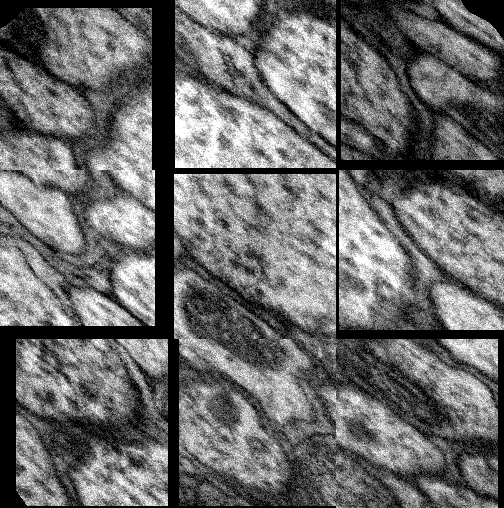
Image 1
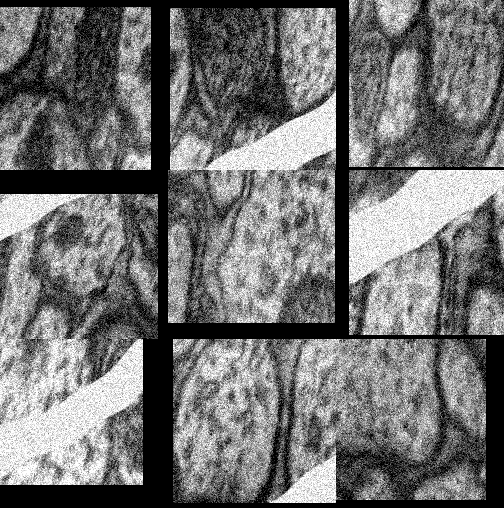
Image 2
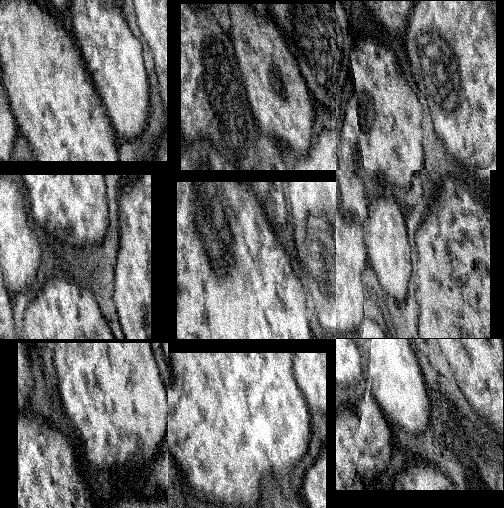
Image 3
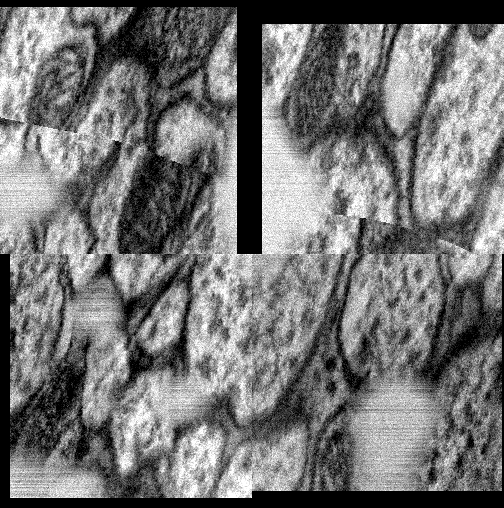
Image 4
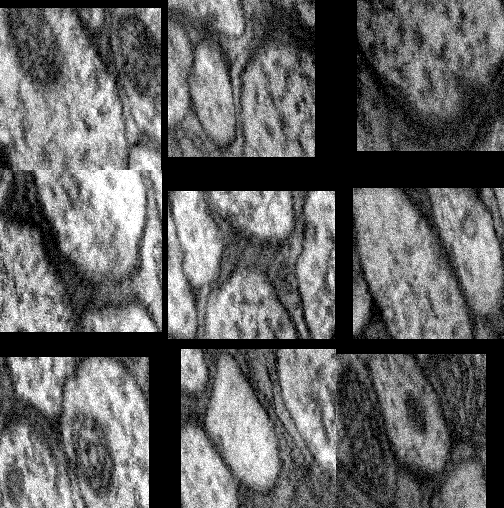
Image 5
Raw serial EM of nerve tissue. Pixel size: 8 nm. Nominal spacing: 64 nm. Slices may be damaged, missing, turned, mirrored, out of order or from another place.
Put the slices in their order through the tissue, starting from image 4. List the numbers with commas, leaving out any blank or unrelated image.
4, 1, 2, 3, 5

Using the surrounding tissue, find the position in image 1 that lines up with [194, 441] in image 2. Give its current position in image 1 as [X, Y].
[327, 44]

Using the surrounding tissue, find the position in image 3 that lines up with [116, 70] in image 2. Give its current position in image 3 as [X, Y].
[251, 95]

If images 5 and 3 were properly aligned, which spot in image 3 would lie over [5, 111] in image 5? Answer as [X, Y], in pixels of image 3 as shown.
[188, 308]

